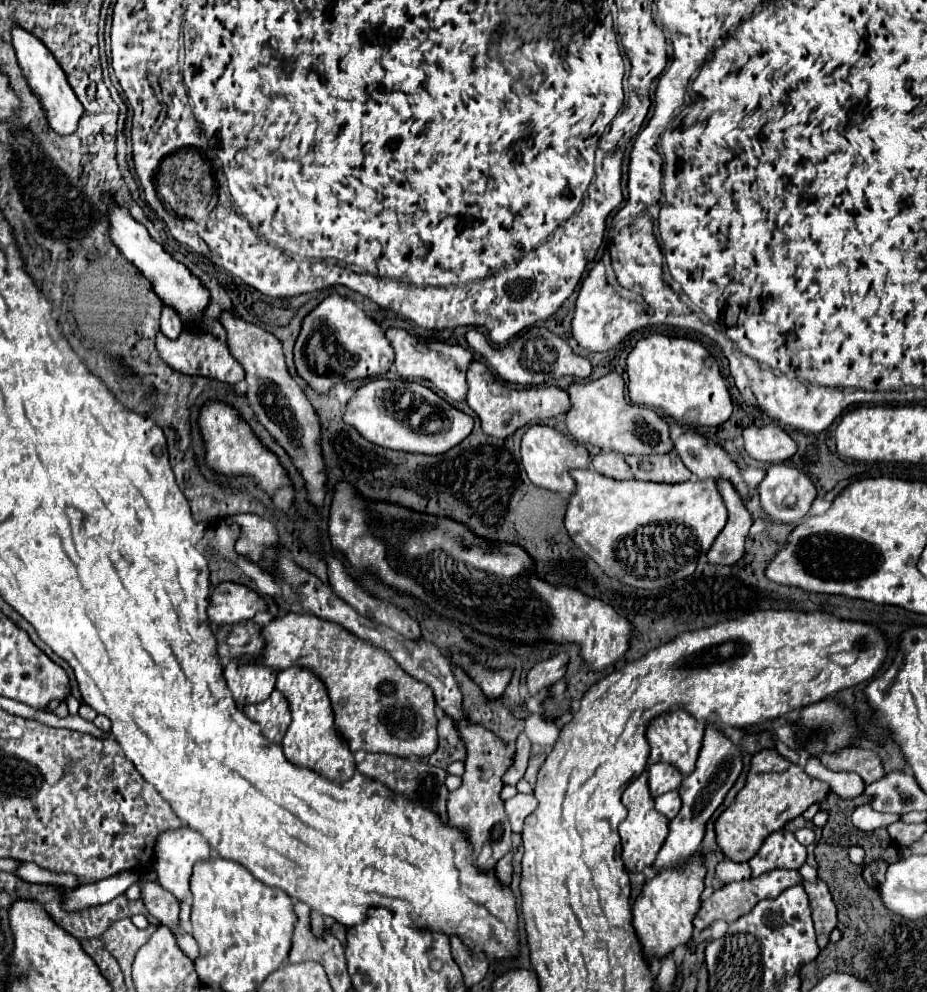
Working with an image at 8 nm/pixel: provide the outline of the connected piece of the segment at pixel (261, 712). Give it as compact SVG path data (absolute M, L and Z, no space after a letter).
M277 690L265 702L245 706L245 714L251 720L255 720L261 726L263 734L275 744L279 744L283 740L285 730L291 724L289 704L287 704L285 696L281 696Z

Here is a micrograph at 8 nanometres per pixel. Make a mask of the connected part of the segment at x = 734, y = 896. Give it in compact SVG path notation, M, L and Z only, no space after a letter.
M773 870L773 872L765 872L757 878L751 878L751 880L741 880L741 882L731 882L731 884L725 884L721 886L719 890L715 890L707 900L703 900L701 904L701 910L697 912L695 920L693 920L693 926L697 930L703 930L707 926L711 926L715 920L725 920L727 924L729 922L735 922L737 918L741 918L743 914L751 912L753 906L759 902L759 900L765 900L765 898L777 898L785 888L793 886L799 882L799 872L793 872L793 870Z

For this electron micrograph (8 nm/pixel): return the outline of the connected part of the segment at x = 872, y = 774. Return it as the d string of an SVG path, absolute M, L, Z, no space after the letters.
M845 748L837 754L823 754L821 762L831 770L853 770L853 772L857 772L865 780L865 784L879 780L885 774L881 768L879 756L873 750Z

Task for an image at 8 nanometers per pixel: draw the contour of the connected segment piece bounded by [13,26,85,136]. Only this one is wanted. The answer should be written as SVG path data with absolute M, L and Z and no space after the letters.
M13 26L13 48L17 54L17 62L25 74L25 80L29 82L29 88L33 90L33 94L37 94L37 98L45 110L49 126L61 136L73 134L77 130L77 122L85 110L83 110L81 102L77 102L77 96L73 94L71 86L67 84L65 72L61 70L61 66L57 66L57 60L53 58L53 54L33 34L25 32L19 26Z

